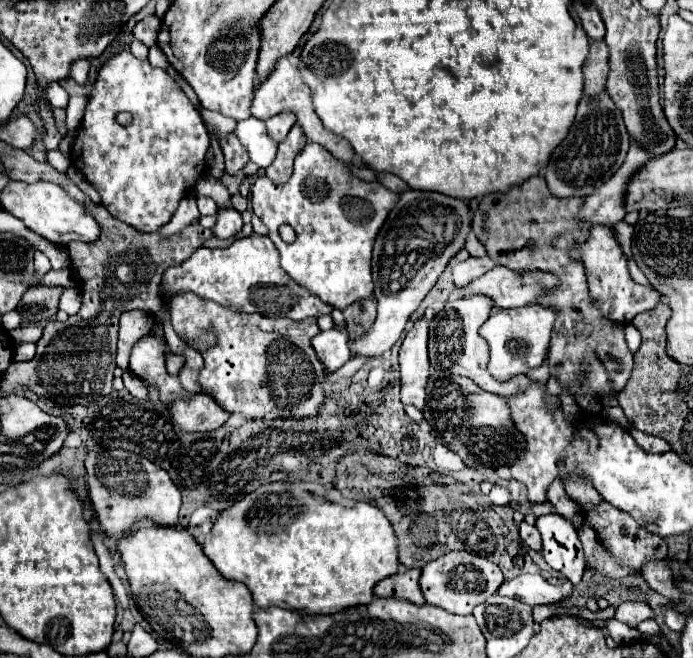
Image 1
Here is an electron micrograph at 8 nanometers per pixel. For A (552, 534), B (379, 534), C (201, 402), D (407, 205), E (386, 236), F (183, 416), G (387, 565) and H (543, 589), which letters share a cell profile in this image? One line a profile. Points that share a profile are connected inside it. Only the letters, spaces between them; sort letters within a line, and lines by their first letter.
A
B G
C F
D E
H

